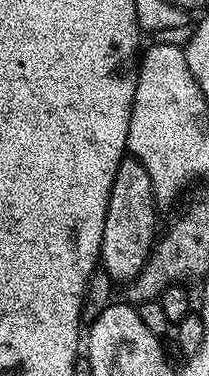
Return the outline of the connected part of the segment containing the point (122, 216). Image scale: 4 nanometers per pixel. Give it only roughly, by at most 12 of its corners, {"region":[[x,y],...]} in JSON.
{"region":[[122,159],[99,260],[118,284],[147,265],[159,235],[151,177]]}

